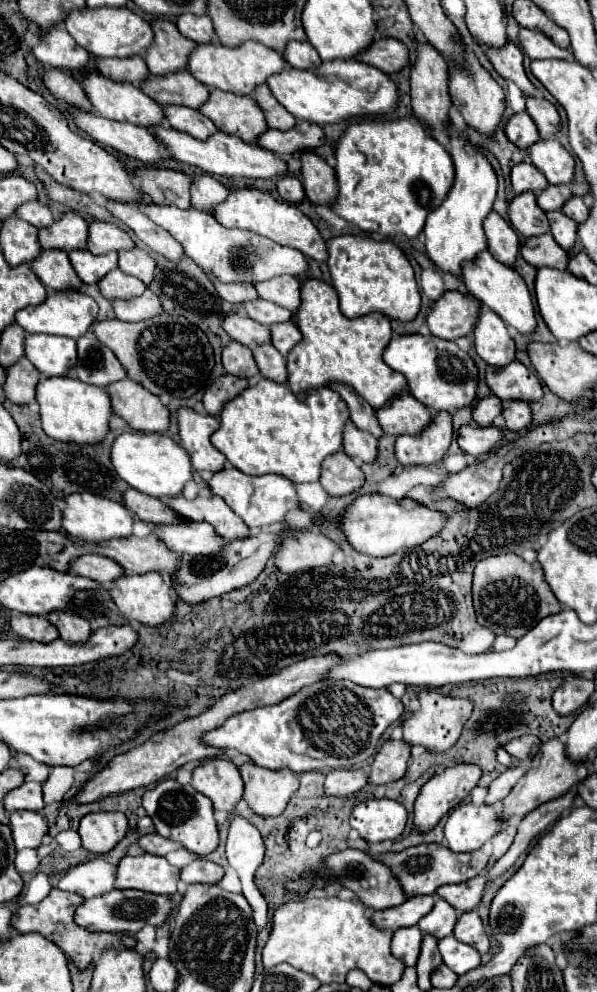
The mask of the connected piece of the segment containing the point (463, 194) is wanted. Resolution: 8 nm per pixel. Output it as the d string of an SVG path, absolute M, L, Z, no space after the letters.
M448 126L448 138L450 146L448 152L454 162L454 184L442 204L432 210L426 218L424 234L426 234L426 252L430 260L444 272L450 272L454 276L460 276L462 260L474 260L476 254L488 248L482 222L492 210L492 202L496 198L496 174L486 156L480 152L480 148L472 148L472 152L466 150L468 138L454 126Z

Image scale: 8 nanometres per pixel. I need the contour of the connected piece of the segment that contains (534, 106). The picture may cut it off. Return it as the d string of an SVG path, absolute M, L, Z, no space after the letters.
M526 96L526 112L536 122L538 132L542 138L552 138L560 128L560 116L546 98L540 96Z

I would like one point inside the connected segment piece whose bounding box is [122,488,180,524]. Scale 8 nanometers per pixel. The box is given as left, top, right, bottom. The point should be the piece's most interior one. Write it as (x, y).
(149, 509)

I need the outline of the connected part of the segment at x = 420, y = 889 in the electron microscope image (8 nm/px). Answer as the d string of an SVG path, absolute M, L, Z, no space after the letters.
M420 844L402 852L388 852L388 854L374 854L374 858L378 858L380 862L384 862L392 874L400 880L400 884L404 886L404 892L412 898L412 896L424 896L424 894L434 894L436 888L444 886L444 884L460 884L466 882L474 876L478 876L480 872L486 870L490 856L486 856L482 850L478 852L468 852L468 854L460 854L460 852L452 852L448 846L444 844Z

